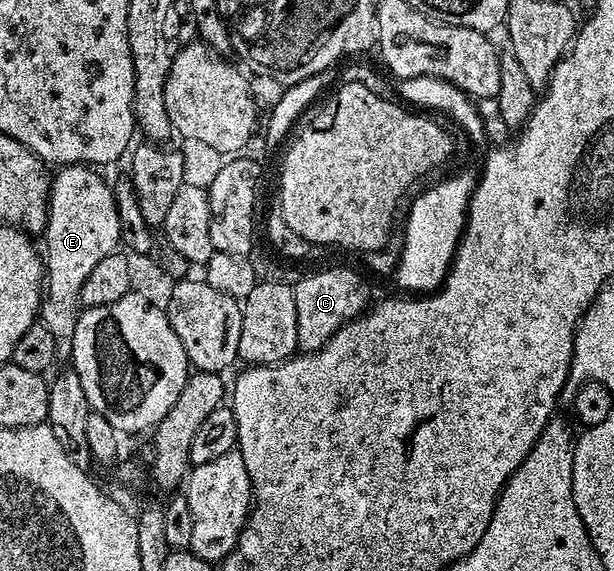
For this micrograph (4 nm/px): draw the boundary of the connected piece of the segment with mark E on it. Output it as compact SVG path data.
M85 164L63 166L55 172L49 186L48 221L44 232L47 279L38 317L54 335L56 355L60 359L72 356L72 337L77 329L81 306L80 291L86 276L99 260L115 252L120 242L120 224L112 185L97 173Z

